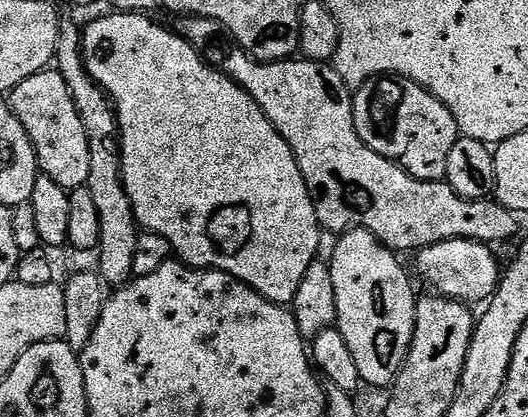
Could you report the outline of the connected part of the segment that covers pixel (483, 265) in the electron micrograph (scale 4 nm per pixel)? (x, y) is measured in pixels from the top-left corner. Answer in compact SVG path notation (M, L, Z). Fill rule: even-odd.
M448 239L439 241L430 247L422 247L416 252L417 271L430 283L432 290L438 295L444 295L447 299L455 299L459 303L466 305L484 304L493 294L497 292L497 287L501 284L503 274L502 264L497 264L497 259L493 256L494 248L488 243L476 243L474 239Z

